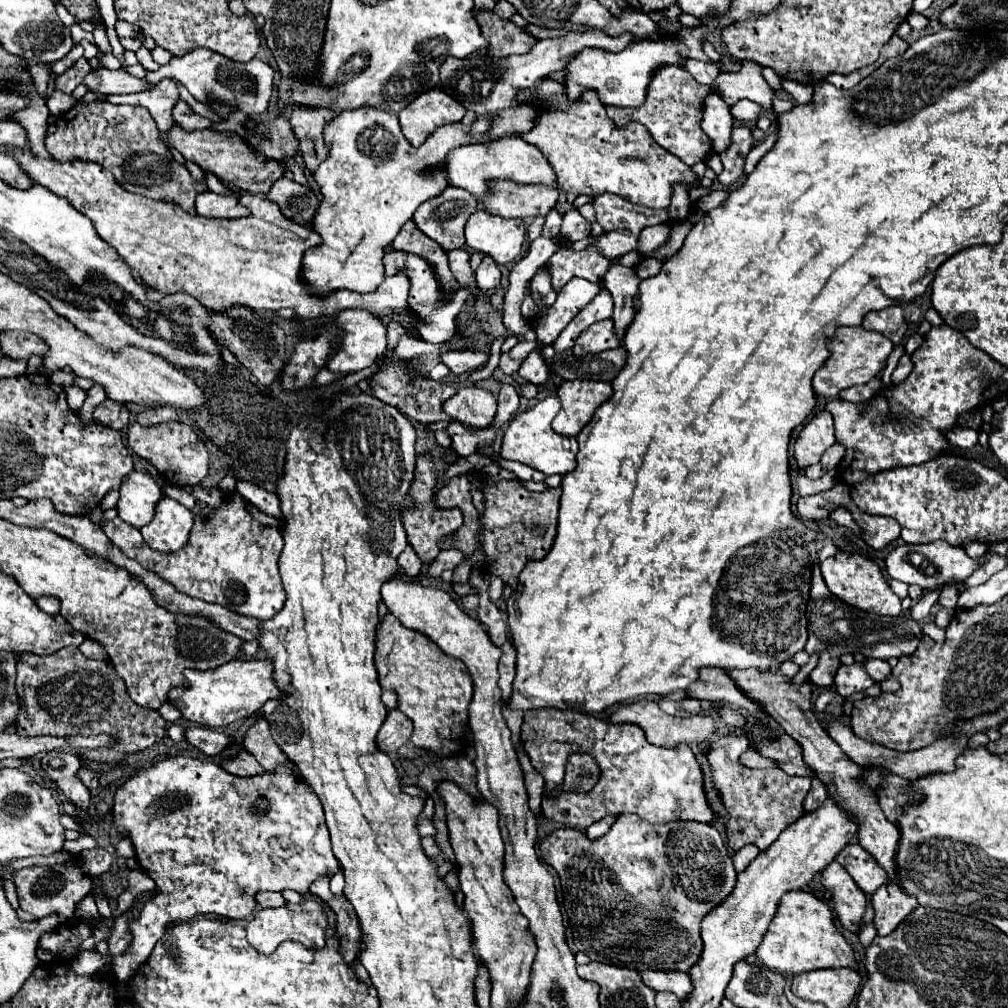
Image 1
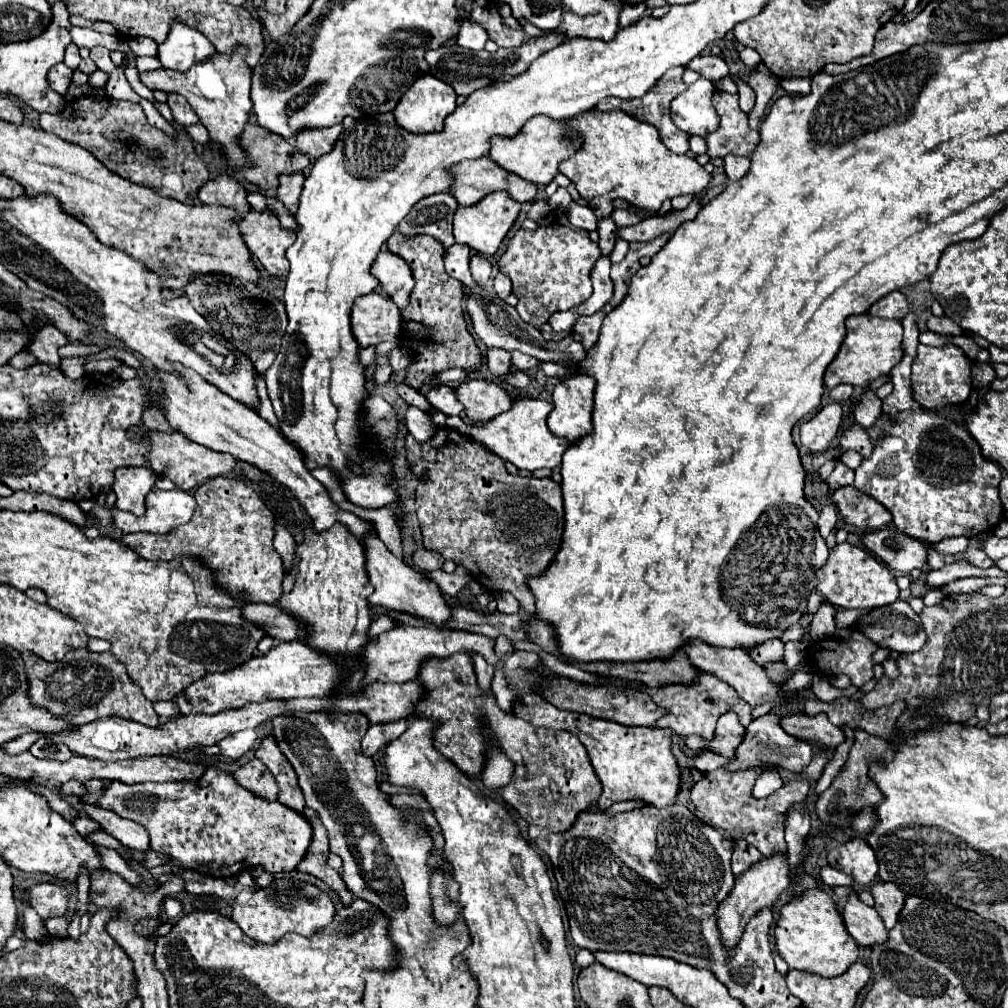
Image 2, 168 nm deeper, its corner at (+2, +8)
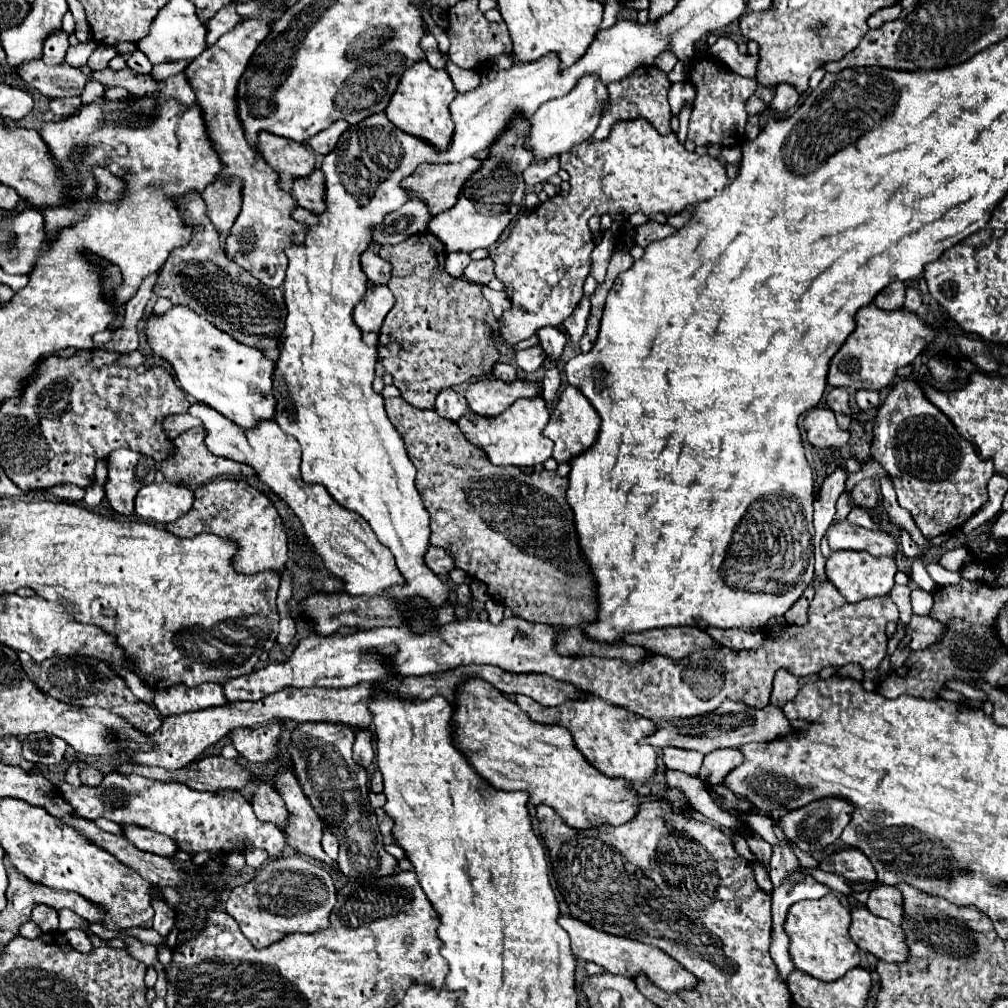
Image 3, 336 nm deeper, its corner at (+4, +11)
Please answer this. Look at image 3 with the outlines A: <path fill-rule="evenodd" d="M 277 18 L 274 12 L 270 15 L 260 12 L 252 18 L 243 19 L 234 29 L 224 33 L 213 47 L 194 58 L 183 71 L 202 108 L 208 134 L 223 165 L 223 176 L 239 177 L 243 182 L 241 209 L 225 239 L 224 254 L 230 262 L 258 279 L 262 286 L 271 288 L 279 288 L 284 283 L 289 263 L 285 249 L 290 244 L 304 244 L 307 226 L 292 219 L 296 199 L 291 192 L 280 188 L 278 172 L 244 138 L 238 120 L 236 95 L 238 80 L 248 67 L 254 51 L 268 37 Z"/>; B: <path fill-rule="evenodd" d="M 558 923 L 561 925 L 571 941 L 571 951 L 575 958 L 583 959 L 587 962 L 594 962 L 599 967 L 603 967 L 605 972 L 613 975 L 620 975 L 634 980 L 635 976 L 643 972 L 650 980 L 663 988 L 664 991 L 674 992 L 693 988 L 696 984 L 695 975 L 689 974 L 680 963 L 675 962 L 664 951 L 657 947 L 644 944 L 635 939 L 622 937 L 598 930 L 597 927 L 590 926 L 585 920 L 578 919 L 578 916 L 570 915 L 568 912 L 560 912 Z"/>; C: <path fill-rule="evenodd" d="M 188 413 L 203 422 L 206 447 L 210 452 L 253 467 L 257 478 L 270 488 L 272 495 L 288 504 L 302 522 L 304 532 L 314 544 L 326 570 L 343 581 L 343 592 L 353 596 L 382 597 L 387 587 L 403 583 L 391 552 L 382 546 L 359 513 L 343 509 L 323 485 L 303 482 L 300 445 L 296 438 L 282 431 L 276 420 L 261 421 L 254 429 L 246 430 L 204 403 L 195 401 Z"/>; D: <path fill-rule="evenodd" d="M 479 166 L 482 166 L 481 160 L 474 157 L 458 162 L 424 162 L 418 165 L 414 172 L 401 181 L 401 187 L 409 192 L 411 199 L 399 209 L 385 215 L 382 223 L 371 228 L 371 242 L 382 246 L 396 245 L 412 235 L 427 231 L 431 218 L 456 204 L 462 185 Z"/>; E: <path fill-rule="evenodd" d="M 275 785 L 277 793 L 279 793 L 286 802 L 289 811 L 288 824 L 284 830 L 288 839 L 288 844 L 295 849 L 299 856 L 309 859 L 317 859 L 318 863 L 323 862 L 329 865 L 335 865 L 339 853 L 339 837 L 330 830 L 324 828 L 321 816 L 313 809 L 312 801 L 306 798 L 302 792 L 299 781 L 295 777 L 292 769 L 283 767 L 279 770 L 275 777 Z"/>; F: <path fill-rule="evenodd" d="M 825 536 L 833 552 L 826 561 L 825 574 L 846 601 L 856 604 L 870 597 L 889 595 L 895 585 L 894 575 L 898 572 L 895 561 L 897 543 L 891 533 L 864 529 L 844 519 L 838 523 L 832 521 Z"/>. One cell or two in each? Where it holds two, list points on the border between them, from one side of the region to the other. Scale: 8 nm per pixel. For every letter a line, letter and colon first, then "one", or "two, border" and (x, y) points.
A: one
B: one
C: one
D: two, border (411, 198), (417, 198), (427, 208), (431, 217)
E: two, border (324, 828), (320, 842), (322, 850), (334, 861)
F: two, border (833, 552), (835, 550), (864, 550), (873, 556), (886, 555), (894, 558)

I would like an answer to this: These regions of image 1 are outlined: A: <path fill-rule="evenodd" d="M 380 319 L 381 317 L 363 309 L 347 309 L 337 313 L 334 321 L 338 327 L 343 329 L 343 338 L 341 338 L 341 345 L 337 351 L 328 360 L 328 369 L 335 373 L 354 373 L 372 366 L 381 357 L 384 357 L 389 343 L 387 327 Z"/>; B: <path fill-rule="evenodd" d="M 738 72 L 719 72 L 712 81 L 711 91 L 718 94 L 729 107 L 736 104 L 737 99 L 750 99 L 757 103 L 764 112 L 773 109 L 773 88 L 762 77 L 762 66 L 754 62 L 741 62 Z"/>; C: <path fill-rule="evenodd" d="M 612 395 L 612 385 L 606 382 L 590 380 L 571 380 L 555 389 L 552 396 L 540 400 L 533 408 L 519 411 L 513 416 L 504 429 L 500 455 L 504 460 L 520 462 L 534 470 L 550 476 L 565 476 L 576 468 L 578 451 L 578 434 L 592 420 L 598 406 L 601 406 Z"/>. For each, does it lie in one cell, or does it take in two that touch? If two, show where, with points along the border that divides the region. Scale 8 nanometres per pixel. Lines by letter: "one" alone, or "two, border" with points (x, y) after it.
A: one
B: one
C: two, border (555, 392), (560, 406), (550, 425), (561, 435), (576, 437)

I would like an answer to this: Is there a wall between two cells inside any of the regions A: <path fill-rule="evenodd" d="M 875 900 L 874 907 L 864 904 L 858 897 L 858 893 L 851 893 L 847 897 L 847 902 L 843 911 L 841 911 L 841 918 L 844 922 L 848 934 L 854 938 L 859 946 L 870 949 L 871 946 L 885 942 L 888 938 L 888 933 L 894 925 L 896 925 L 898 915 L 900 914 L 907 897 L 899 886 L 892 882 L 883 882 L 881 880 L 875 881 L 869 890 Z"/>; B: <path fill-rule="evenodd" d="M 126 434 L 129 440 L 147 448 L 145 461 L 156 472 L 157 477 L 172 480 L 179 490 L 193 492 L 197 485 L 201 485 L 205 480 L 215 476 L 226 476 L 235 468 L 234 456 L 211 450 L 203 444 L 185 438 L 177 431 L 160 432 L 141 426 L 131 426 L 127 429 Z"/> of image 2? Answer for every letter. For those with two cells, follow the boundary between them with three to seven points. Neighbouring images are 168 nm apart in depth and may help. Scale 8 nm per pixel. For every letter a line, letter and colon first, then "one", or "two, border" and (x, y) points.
A: two, border (873, 908), (880, 919), (888, 931)
B: one

